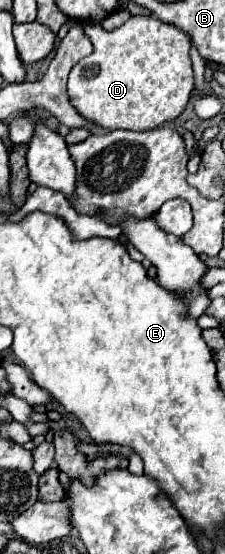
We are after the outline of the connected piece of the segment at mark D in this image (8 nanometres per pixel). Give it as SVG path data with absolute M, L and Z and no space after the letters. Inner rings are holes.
M132 16L122 28L112 32L106 32L100 24L84 26L84 30L94 52L82 58L68 76L70 104L82 118L108 132L154 130L184 112L194 90L194 72L190 62L192 42L182 30L154 16ZM86 66L88 72L80 72ZM80 74L86 80L86 94L80 88Z

